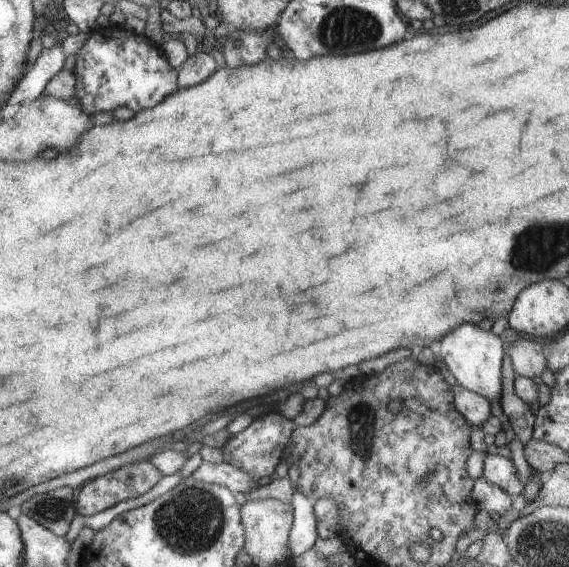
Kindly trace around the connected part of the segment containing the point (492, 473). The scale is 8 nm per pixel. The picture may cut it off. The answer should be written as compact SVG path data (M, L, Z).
M487 454L484 459L481 477L485 478L491 485L500 487L513 497L518 496L524 490L525 483L519 480L512 460L499 454Z

